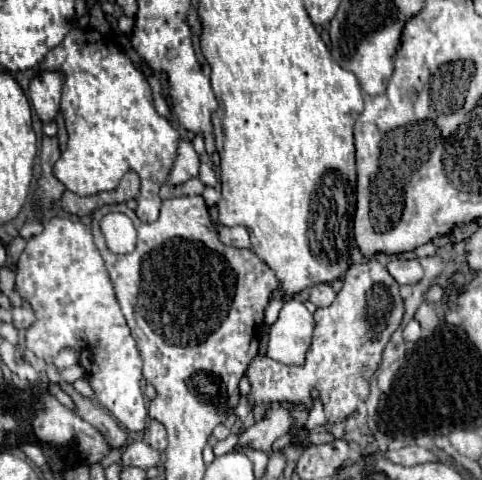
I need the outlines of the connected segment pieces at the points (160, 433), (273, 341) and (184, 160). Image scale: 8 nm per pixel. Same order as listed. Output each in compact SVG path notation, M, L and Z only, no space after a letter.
M156 419L148 421L146 433L144 433L144 443L148 443L150 447L164 451L166 449L166 429L162 423L158 423Z
M298 299L284 303L276 323L270 327L268 357L286 365L302 365L314 329L312 313Z
M180 141L178 147L178 159L174 163L174 169L170 171L168 183L170 185L180 185L192 177L198 177L198 167L200 167L200 159L194 151L194 147L186 141Z

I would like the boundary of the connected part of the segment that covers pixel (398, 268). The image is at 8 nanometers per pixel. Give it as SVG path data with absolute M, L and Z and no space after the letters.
M394 259L388 263L388 271L398 285L416 285L424 277L424 269L418 259Z

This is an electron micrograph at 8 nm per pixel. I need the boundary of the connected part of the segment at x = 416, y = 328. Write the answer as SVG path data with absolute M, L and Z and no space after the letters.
M412 319L412 321L404 327L402 335L404 335L406 341L418 341L418 339L420 339L420 323L418 323L416 319Z

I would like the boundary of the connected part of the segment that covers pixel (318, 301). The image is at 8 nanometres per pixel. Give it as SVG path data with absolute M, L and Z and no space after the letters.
M322 283L322 285L316 285L310 289L310 301L316 305L316 307L328 307L332 301L334 301L336 293L330 285Z

